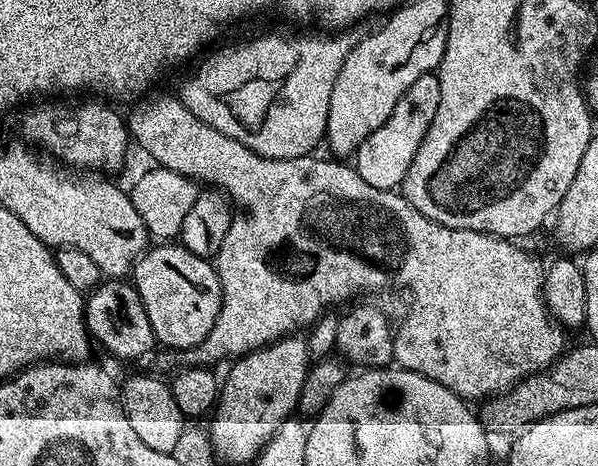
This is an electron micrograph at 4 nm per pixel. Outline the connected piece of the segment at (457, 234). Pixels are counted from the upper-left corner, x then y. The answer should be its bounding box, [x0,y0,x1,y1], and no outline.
[126,93,565,400]

